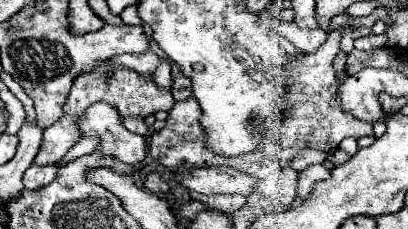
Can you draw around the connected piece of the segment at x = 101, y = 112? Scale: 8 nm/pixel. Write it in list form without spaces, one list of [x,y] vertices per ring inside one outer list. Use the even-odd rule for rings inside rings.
[[[97,102],[87,108],[85,116],[79,122],[83,136],[101,136],[101,144],[97,146],[99,154],[115,156],[127,164],[139,164],[147,152],[147,140],[143,136],[131,134],[123,124],[113,106],[105,102]]]

